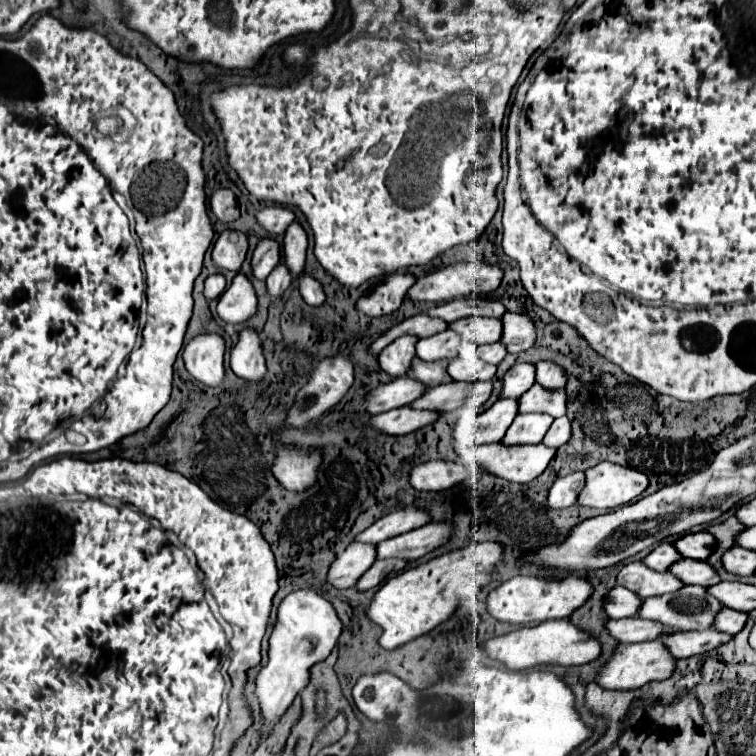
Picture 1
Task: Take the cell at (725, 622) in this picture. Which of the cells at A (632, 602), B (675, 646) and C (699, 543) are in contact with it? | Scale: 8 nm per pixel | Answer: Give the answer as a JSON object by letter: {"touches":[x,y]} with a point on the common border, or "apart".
{"A":"apart","B":{"touches":[720,630]},"C":"apart"}

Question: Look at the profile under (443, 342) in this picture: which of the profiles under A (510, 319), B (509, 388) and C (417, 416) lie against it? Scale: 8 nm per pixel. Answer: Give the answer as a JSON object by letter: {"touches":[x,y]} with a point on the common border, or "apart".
{"A":"apart","B":"apart","C":"apart"}

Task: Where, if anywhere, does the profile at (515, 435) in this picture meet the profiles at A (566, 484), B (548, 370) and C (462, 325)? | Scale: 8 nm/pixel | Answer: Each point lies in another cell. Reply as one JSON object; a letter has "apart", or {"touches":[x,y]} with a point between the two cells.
{"A":"apart","B":"apart","C":"apart"}

